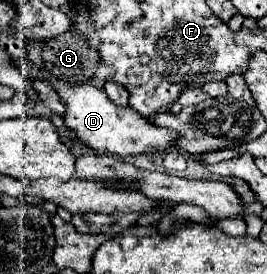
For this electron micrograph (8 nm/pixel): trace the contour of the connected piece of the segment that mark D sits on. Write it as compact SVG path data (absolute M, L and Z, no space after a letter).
M48 78L48 84L58 92L58 96L66 106L66 116L64 116L66 126L76 134L76 138L82 144L90 146L96 152L120 154L120 156L160 152L160 150L168 150L172 140L178 138L172 130L154 126L130 106L120 108L112 104L112 100L106 96L102 88L96 88L92 84L66 84L54 78Z

